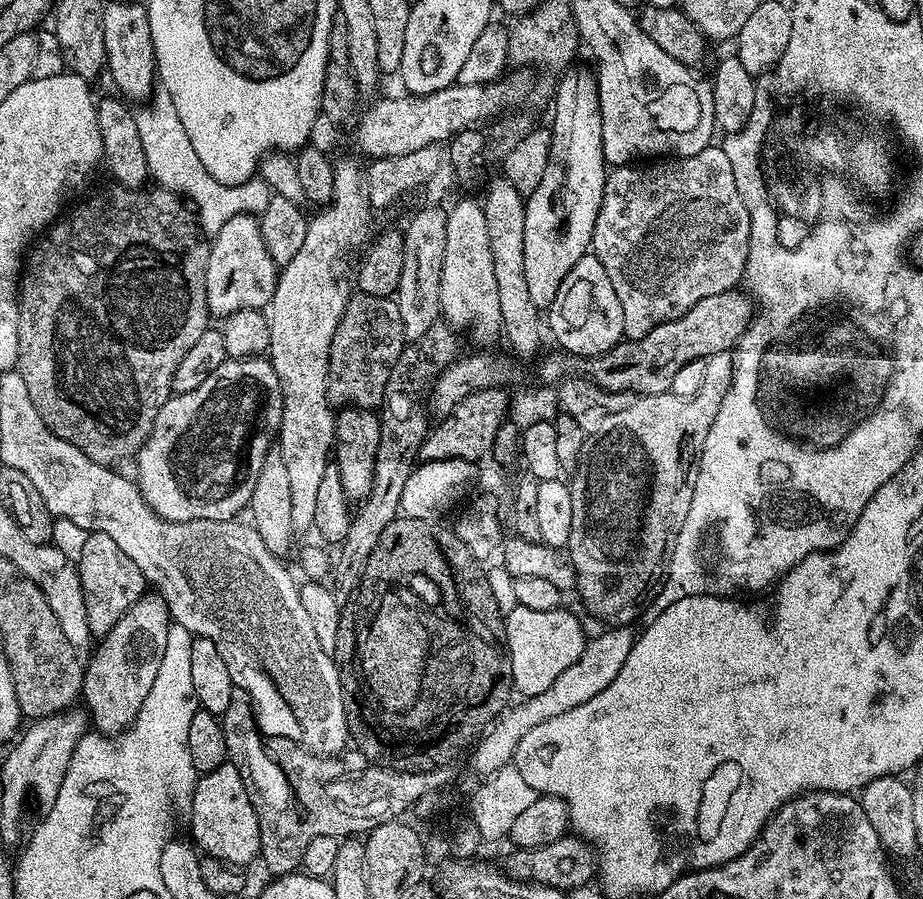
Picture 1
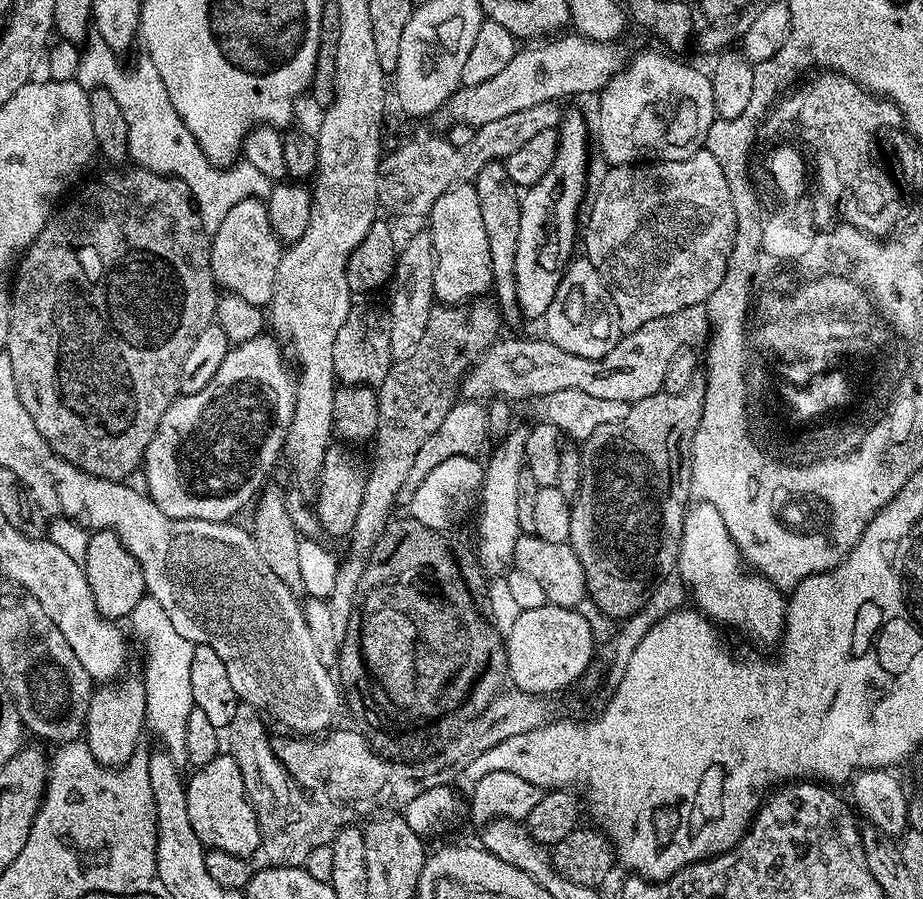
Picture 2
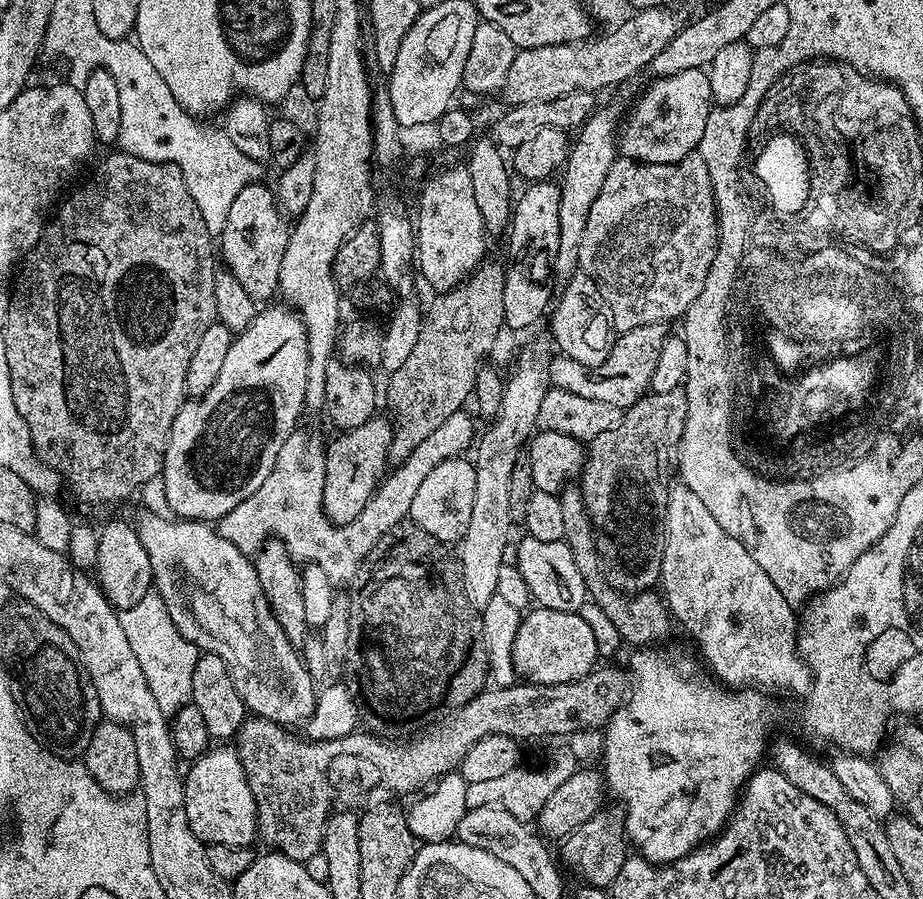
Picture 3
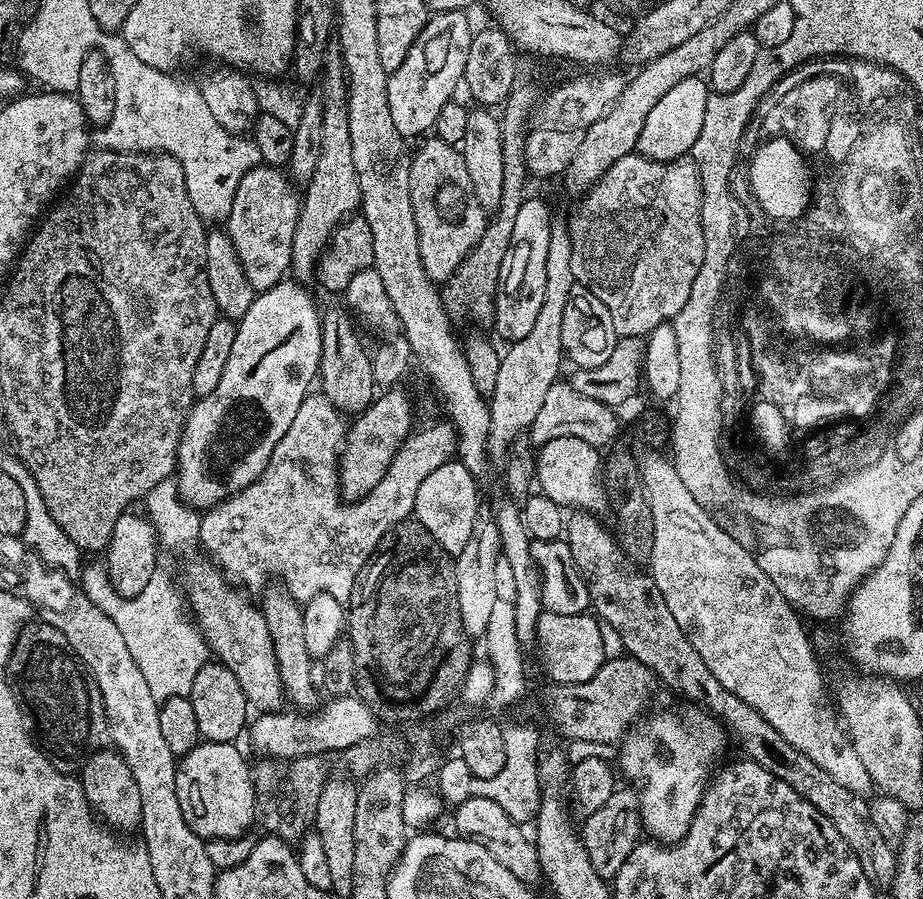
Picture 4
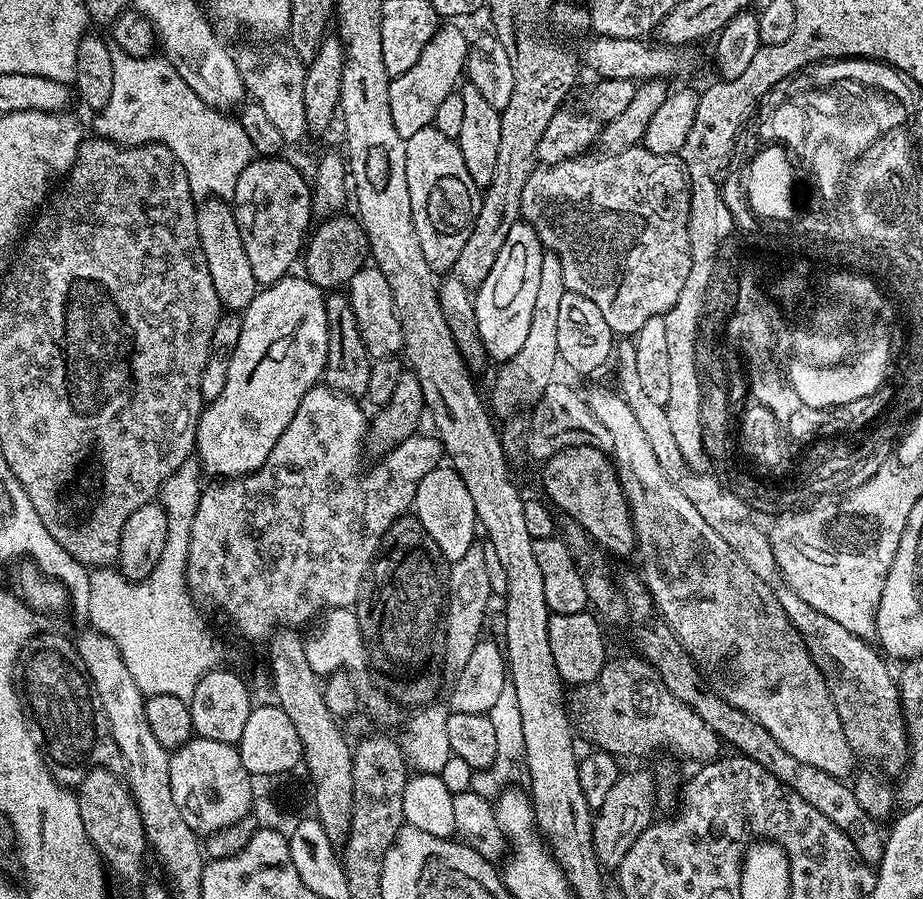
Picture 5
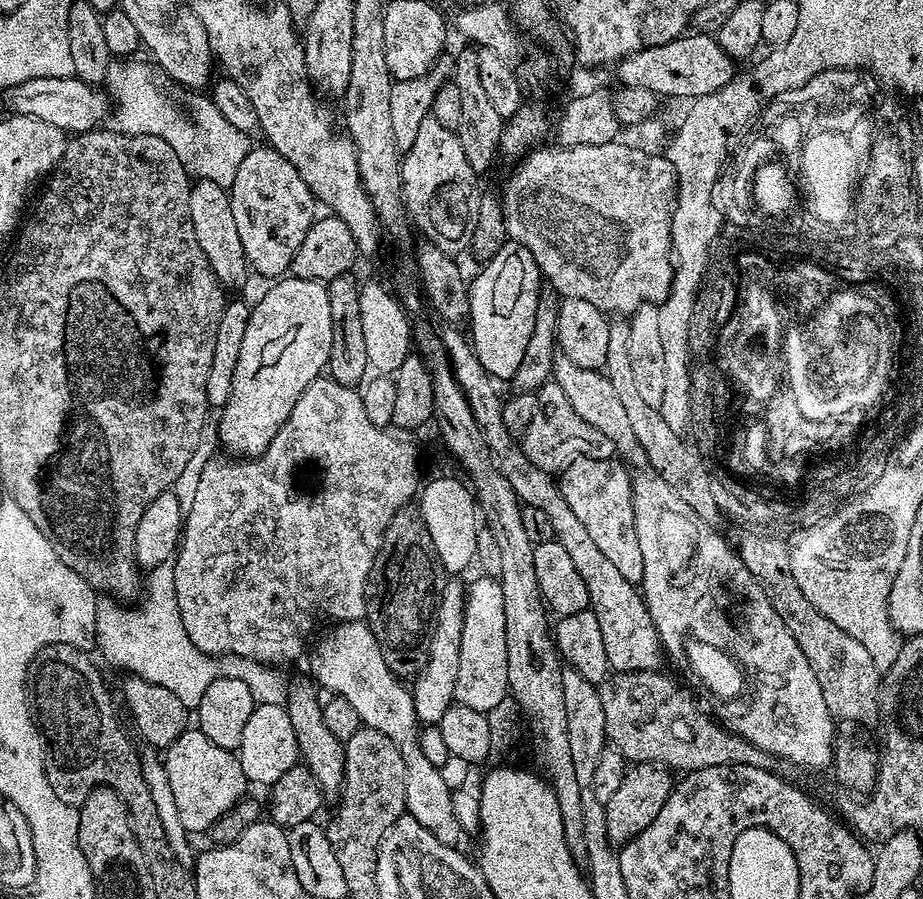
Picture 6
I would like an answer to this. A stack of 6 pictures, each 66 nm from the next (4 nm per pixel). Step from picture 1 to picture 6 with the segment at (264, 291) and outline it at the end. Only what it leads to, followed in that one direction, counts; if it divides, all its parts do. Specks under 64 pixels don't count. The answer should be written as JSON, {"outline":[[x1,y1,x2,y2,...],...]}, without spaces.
{"outline":[[270,146,253,147,242,158,234,178,230,195,234,210,234,223,242,237,242,250,248,259,249,269,260,276,280,278,291,269,294,254,306,238,306,230,318,218,318,201,302,182,302,174]]}

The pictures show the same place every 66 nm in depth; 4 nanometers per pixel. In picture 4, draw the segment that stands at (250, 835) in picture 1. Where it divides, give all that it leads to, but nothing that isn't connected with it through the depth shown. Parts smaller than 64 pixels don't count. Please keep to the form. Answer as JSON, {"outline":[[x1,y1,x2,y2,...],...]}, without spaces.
{"outline":[[218,741,201,742,194,746,179,761,176,769,176,789,178,802,182,806,182,818,186,818,186,826,194,830,201,840,214,838,238,838,249,831,248,828,258,816,256,787,252,784,252,768,244,761,242,753,236,749,235,743,223,744]]}

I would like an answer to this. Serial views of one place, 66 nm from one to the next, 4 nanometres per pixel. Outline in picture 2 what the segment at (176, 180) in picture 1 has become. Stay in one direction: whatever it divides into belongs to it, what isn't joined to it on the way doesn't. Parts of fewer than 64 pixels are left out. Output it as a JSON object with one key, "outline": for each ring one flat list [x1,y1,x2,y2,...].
{"outline":[[92,38,87,41,87,44,88,49,81,54,80,65,77,66,76,73,74,73,76,83,81,84,86,90,104,88,110,94,114,94,118,106,122,106,122,118,126,118,128,154,131,163,142,168,149,168,150,171,163,176,177,176,179,180,186,182,192,199,196,201,196,208,200,211,202,226,208,233,214,233,218,230,218,226,222,226,222,218,226,218,226,214,230,214,230,210,234,206,238,206,238,202,251,196,267,201,273,190,274,182,270,178,266,178,266,174,262,174,262,170,257,170,254,165,247,162,236,162,231,166,211,164,206,158,206,154,202,154,202,146,198,146,194,134,190,134,190,130,186,130,186,122,182,122,182,118,178,118,178,110,174,110,174,102,170,102,170,94,166,94,162,74,158,74,158,66,154,66,152,60,141,58,133,68,127,68,120,61,123,59,117,52,110,50,110,46,106,46,106,42,102,42,99,38]]}

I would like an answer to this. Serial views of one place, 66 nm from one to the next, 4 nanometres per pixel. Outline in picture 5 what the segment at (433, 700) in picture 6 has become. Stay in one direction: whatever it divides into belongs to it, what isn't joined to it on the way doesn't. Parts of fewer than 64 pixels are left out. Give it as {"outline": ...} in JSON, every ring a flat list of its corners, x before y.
{"outline":[[474,546,466,550,462,558,451,561,446,585,446,607,442,613,442,668,445,673,460,673,466,660,470,658,481,634,480,626,488,612,488,600,493,599,490,590,490,577,486,575,485,549]]}

